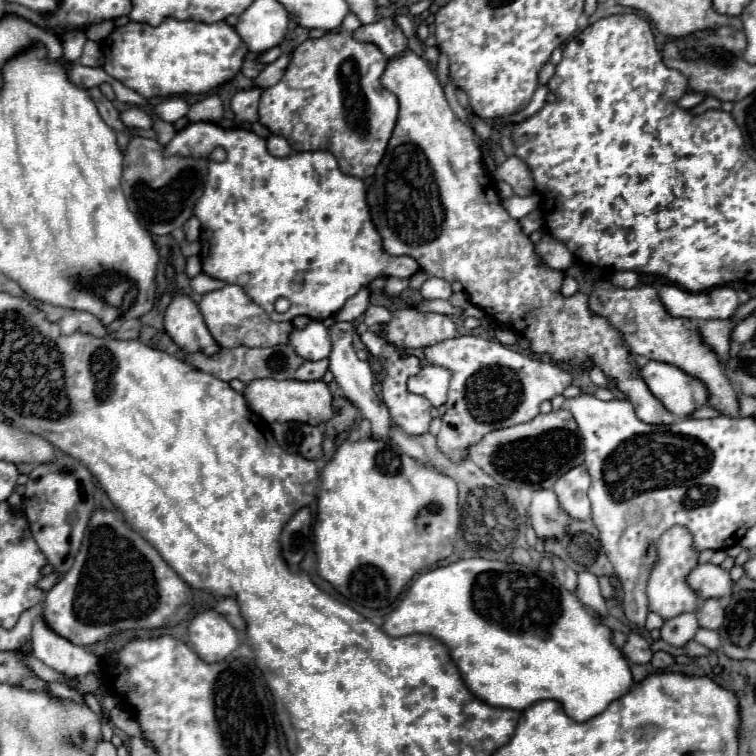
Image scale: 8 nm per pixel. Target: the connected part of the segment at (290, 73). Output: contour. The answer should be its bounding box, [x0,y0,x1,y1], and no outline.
[258,32,398,180]

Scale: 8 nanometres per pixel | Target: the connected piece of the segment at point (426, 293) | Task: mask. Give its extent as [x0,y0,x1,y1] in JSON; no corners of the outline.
[420,276,452,300]

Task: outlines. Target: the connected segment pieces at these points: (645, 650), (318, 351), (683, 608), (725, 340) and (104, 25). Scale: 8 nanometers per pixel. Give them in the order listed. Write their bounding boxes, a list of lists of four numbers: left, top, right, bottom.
[[622,630,652,664],[290,320,330,360],[646,526,698,620],[700,320,736,358],[86,20,114,40]]

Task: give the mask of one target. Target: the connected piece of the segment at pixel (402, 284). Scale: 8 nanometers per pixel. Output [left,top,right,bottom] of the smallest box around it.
[385,277,410,296]

